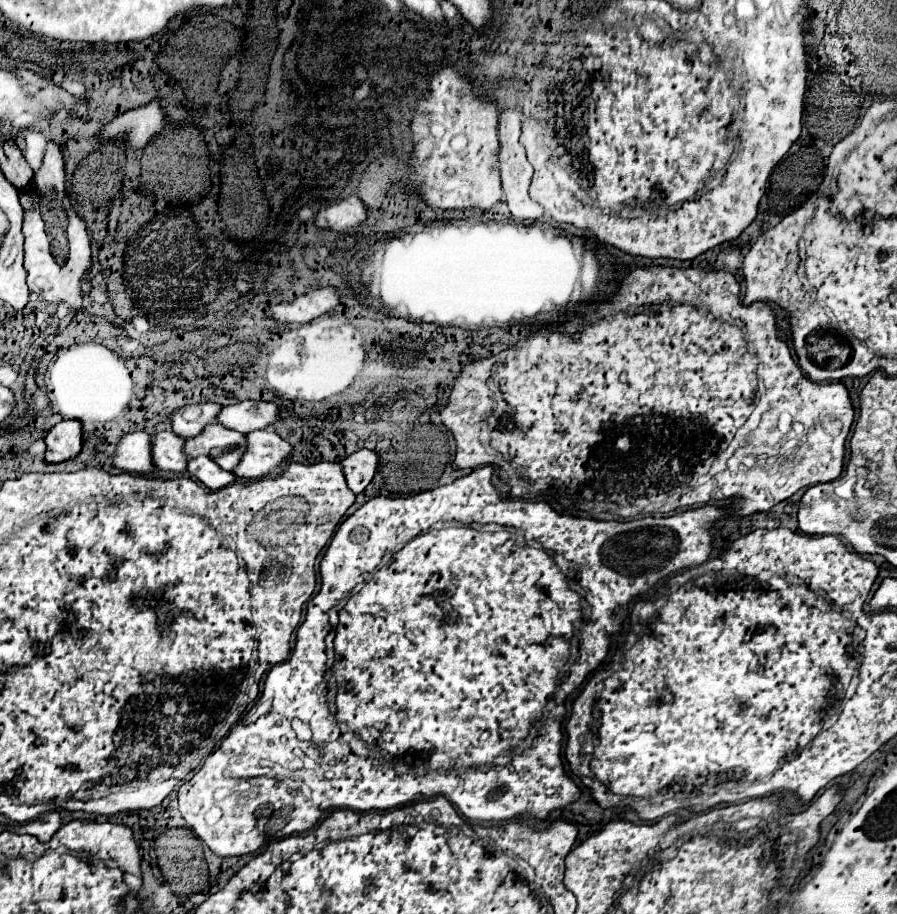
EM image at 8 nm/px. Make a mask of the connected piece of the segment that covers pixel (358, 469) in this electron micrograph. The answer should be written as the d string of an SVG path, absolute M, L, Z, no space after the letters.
M359 450L359 452L343 458L339 464L343 468L343 476L345 476L349 488L355 494L359 494L365 490L365 486L375 476L377 466L379 466L379 456L373 450Z

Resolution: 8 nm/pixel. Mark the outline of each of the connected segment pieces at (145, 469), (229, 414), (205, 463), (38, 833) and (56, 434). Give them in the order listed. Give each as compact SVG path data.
M127 432L117 442L113 454L113 466L125 472L135 474L153 474L155 468L149 464L149 434L145 432Z
M243 400L231 406L223 406L221 412L217 414L219 424L243 434L253 430L263 430L277 420L279 420L279 410L275 404L255 402L255 400Z
M207 456L189 458L189 460L187 460L187 472L189 472L195 480L199 480L203 486L207 486L209 490L219 490L219 488L223 488L223 486L227 486L227 484L231 484L231 482L237 480L231 472L219 468L219 466L217 466L213 460L209 460Z
M49 812L49 814L43 814L43 816L31 820L31 822L17 824L17 832L19 834L31 834L39 842L49 842L51 836L59 830L59 826L61 826L59 812Z
M77 420L55 424L45 436L45 446L43 460L47 464L57 464L77 456L77 452L81 452L81 424L77 424Z

